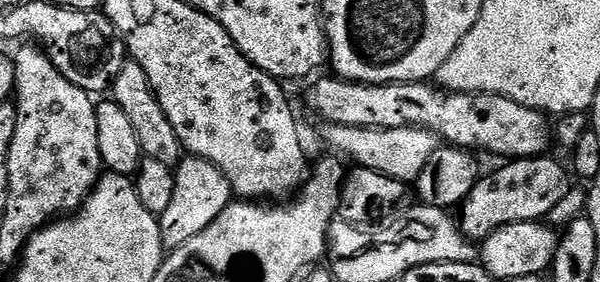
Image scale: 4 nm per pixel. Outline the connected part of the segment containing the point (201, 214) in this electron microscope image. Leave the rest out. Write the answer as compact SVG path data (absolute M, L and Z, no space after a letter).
M182 158L175 168L175 194L171 197L171 205L167 213L159 216L162 244L172 249L195 237L195 233L203 233L203 229L207 229L207 225L211 225L219 213L229 208L233 198L233 189L219 168L206 159Z

